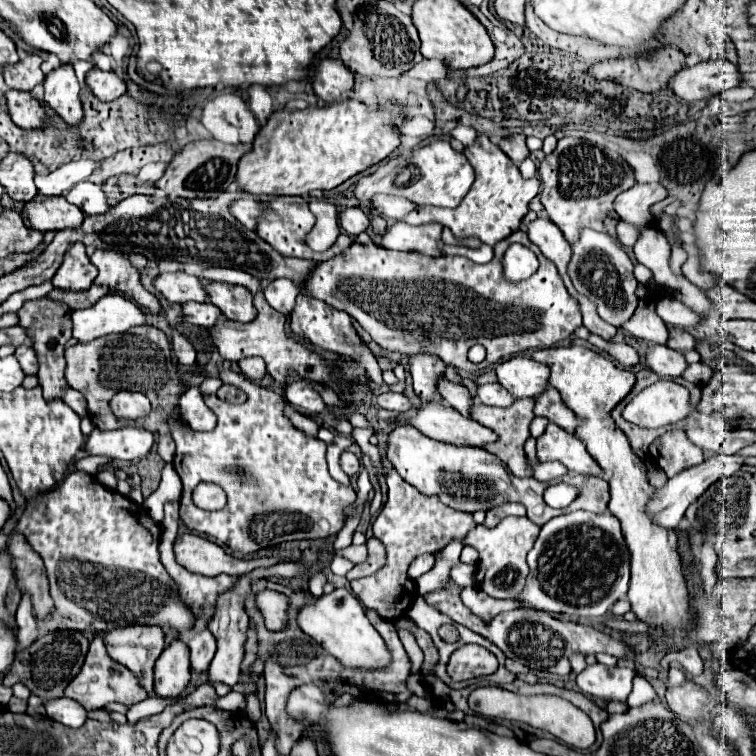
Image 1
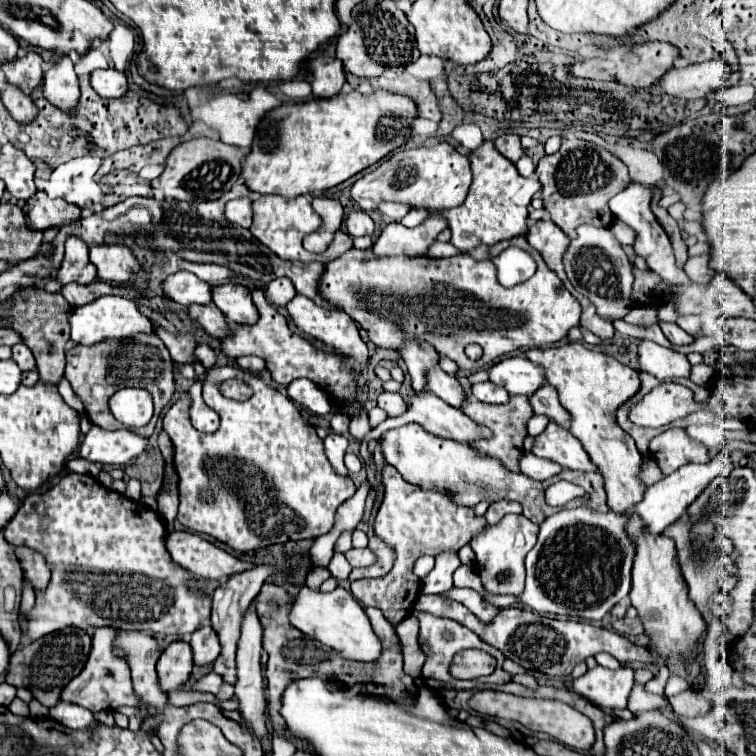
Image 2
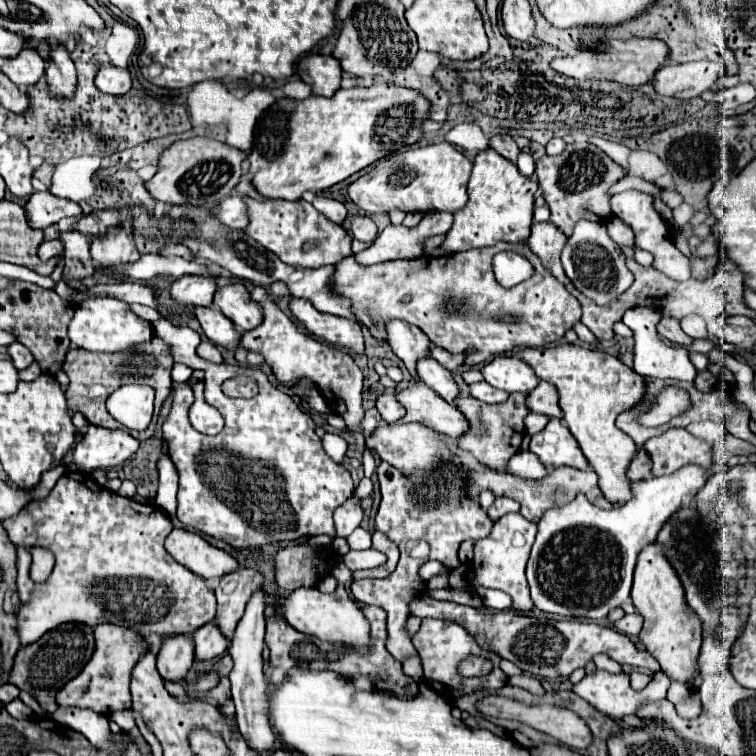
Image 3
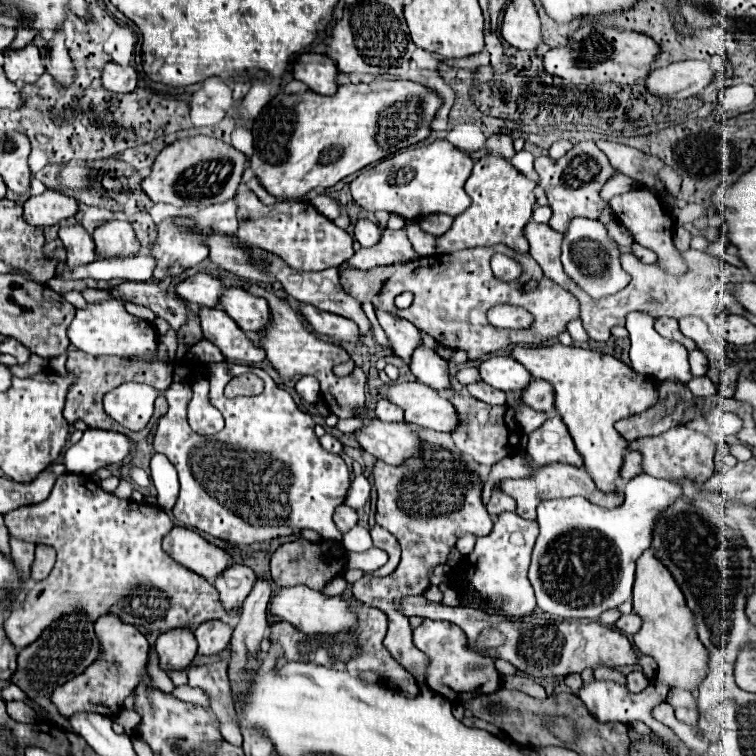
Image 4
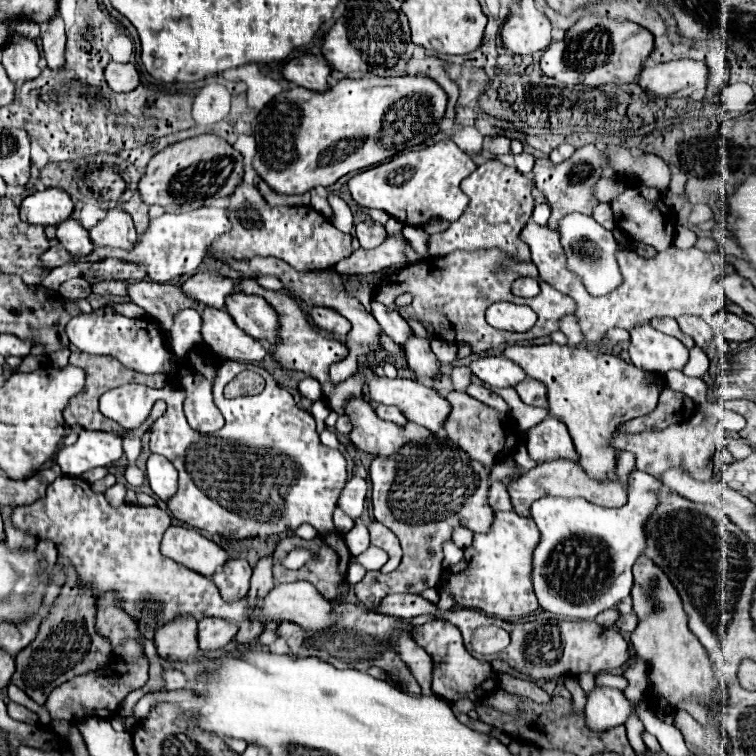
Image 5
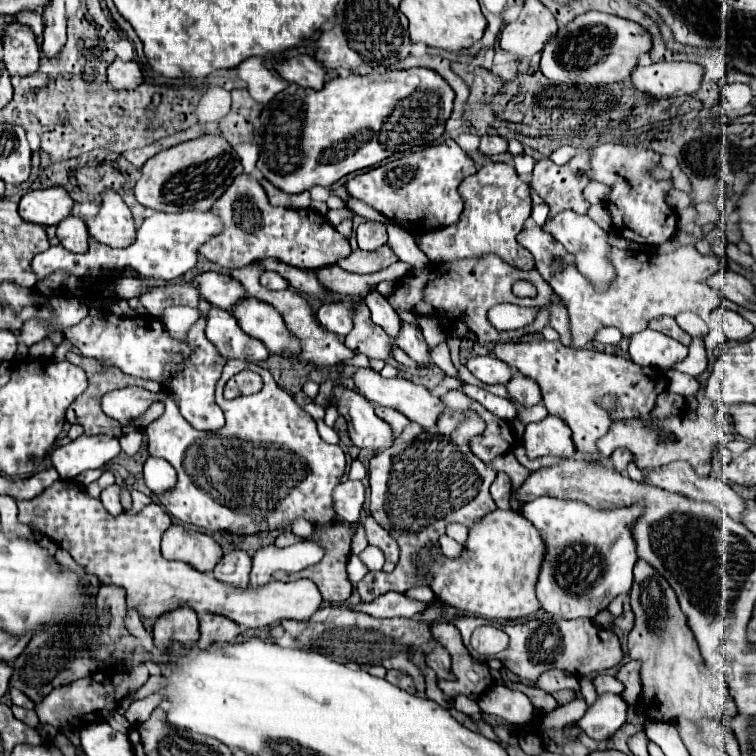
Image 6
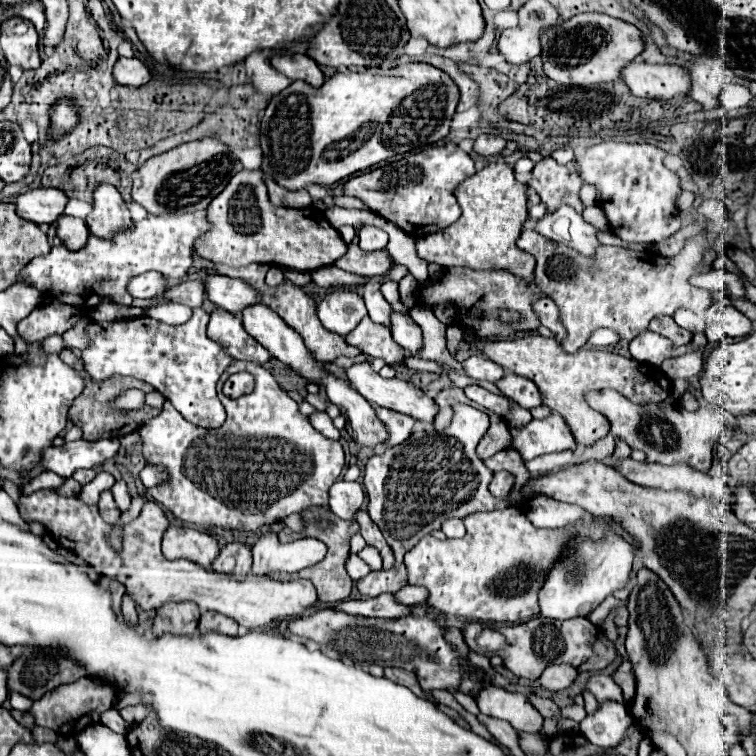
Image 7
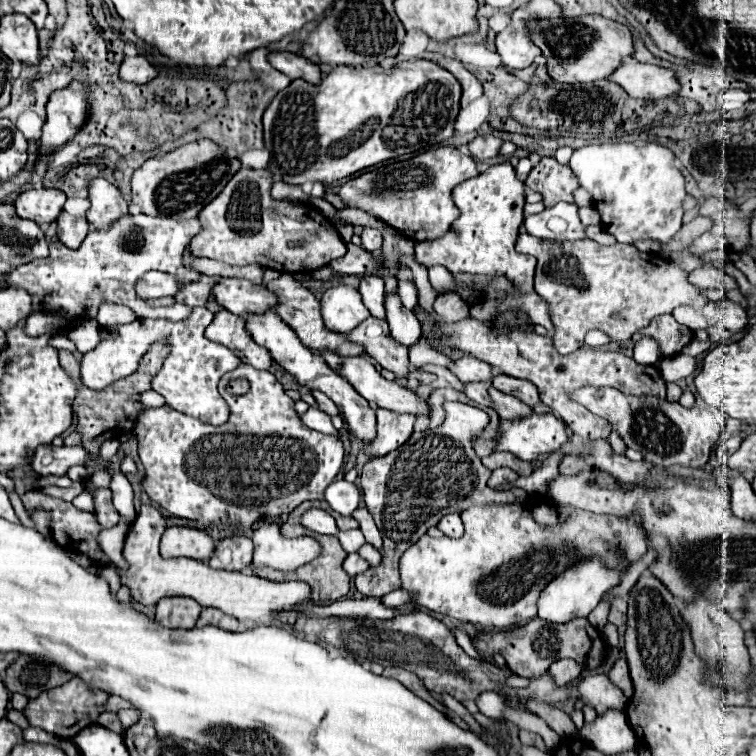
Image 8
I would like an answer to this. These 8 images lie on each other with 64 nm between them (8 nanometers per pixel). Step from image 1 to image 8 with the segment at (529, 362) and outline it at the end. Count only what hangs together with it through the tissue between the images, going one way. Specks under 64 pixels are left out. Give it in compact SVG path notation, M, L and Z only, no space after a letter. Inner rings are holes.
M464 356L460 360L454 360L446 368L464 384L478 382L478 380L490 380L494 376L492 366L488 366L486 362L482 362L478 358L472 358L472 356Z

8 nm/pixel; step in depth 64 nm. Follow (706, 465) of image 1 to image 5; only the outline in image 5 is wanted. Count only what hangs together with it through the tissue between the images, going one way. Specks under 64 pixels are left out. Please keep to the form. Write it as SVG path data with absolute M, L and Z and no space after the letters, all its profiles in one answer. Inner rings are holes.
M632 470L630 474L630 492L628 492L628 504L622 508L602 508L596 504L586 502L584 498L554 498L544 496L538 498L530 506L530 518L540 528L540 544L534 550L534 592L538 598L538 604L544 612L552 612L560 618L576 618L576 620L594 620L600 612L612 608L622 598L630 596L632 590L632 566L636 558L642 554L646 542L644 542L644 522L656 508L656 492L662 488L662 484L642 472Z

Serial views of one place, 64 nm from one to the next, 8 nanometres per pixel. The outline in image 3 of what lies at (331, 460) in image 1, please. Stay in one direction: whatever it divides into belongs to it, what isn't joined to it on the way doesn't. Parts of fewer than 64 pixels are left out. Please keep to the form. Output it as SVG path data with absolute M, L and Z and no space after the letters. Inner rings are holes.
M326 434L326 436L322 438L322 446L324 446L324 450L326 450L328 456L332 456L336 462L342 462L348 444L346 444L344 438L340 438L340 436L336 436L336 434Z

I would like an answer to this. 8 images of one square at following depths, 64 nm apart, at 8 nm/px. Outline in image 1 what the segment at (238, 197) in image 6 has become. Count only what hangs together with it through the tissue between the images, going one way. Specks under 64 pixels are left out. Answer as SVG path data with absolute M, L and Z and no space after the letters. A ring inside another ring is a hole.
M274 196L274 198L264 198L260 200L262 202L262 208L264 208L264 214L262 218L258 218L258 224L256 224L256 234L268 242L274 250L278 250L282 256L286 258L304 258L304 260L316 260L316 262L324 262L324 260L330 260L334 258L336 254L342 254L342 250L350 248L352 244L352 238L346 236L346 234L340 234L338 240L334 242L332 248L328 248L326 252L312 252L306 244L304 244L304 238L306 234L314 228L316 224L316 218L314 214L310 212L308 208L308 202L300 196Z

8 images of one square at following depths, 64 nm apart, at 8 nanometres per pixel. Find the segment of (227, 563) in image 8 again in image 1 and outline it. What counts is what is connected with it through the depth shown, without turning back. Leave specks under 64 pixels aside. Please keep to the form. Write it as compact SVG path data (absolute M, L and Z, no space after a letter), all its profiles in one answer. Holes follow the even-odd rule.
M292 562L276 564L276 566L270 566L270 568L256 568L256 570L248 572L248 574L238 576L234 586L228 592L222 592L222 596L218 596L216 612L214 612L212 620L208 622L208 628L216 636L216 642L218 642L218 652L216 652L216 656L214 656L214 660L212 660L210 668L208 668L210 680L222 682L222 684L228 684L228 686L238 684L238 680L240 680L240 662L242 662L242 654L244 654L242 648L244 648L244 642L246 642L246 626L248 626L248 620L250 620L246 610L244 610L244 602L246 602L248 594L252 594L250 584L258 582L260 578L270 578L270 576L294 578L294 576L298 576L302 572L304 572L302 564L292 564Z

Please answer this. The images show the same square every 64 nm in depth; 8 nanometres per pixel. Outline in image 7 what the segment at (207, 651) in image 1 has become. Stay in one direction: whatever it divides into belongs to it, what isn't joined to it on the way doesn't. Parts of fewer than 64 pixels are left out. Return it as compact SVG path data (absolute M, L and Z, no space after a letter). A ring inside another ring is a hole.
M204 612L198 622L198 632L200 634L220 632L226 636L238 636L238 622L234 622L232 618L226 618L224 614L218 614L218 612Z

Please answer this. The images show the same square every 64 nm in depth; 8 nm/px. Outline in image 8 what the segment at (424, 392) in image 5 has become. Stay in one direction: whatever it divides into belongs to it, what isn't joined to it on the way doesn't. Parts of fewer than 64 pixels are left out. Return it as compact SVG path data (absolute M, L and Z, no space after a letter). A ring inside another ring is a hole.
M362 356L342 358L338 368L340 376L346 378L354 390L366 398L376 408L386 408L398 414L414 414L414 416L428 416L426 400L418 398L412 390L400 386L398 382L384 380L374 366Z

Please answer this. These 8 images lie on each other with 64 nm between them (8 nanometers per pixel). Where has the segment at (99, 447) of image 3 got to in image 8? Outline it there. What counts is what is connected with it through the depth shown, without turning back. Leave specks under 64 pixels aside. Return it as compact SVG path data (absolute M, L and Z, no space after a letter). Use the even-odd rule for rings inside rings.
M106 440L106 442L100 446L100 458L102 458L104 462L112 460L112 458L116 456L116 452L118 452L118 446L120 446L118 440ZM42 444L36 448L30 462L32 470L40 476L66 476L70 466L84 466L90 454L82 446L50 446Z

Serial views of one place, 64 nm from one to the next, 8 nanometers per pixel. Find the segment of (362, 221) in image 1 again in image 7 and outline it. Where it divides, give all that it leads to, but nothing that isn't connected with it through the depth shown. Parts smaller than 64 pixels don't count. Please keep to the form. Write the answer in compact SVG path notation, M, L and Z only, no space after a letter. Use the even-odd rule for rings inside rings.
M362 226L358 238L360 238L358 246L362 250L366 250L366 252L384 250L386 244L388 244L388 234L384 230L380 230L380 228L374 228L374 226Z

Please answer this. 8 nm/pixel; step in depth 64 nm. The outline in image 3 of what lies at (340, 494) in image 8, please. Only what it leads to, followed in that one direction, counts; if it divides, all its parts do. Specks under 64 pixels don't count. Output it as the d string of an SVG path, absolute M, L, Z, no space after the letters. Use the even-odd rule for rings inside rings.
M362 478L360 484L354 488L354 498L364 500L364 498L368 498L370 494L372 494L372 480L370 480L370 478Z

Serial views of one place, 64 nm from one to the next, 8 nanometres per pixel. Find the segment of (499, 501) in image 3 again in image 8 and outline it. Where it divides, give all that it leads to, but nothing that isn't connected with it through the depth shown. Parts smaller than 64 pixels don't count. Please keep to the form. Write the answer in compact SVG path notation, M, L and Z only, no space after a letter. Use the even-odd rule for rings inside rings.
M496 468L496 470L492 470L492 474L490 474L488 486L494 488L494 486L500 486L500 484L504 484L504 482L512 482L512 480L516 480L516 478L518 478L518 474L516 474L514 470L510 470L510 468Z

